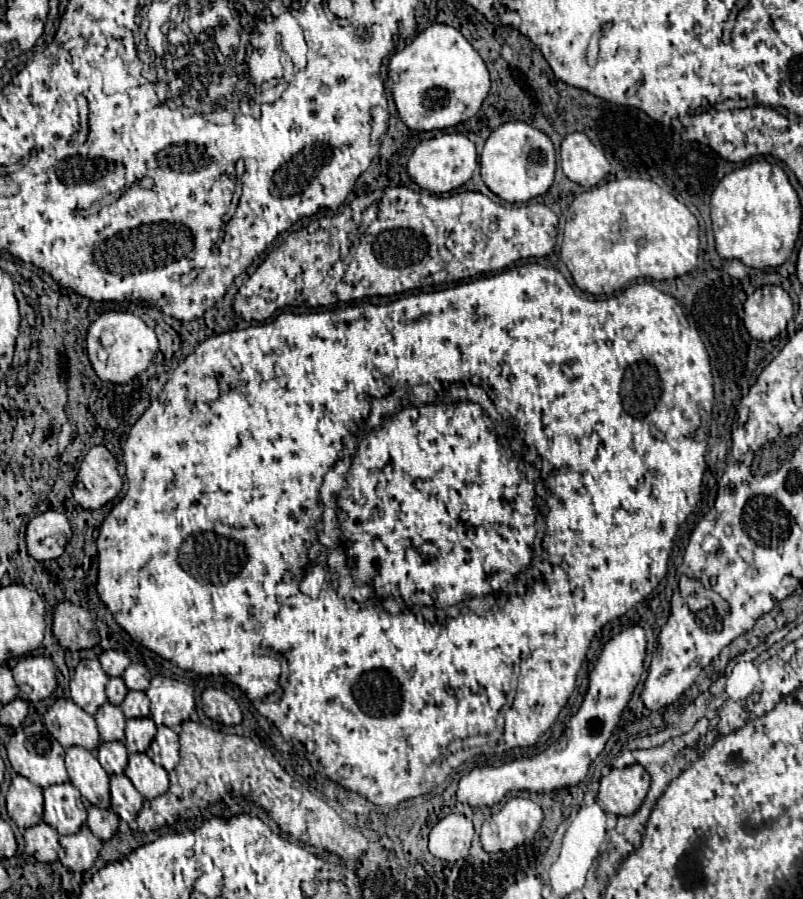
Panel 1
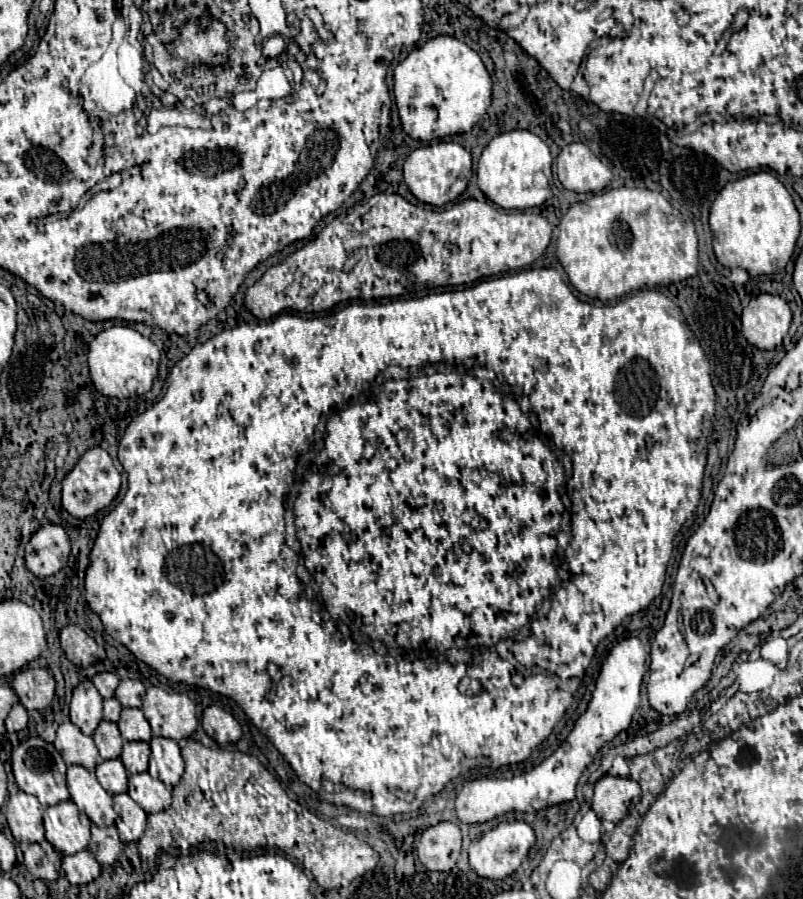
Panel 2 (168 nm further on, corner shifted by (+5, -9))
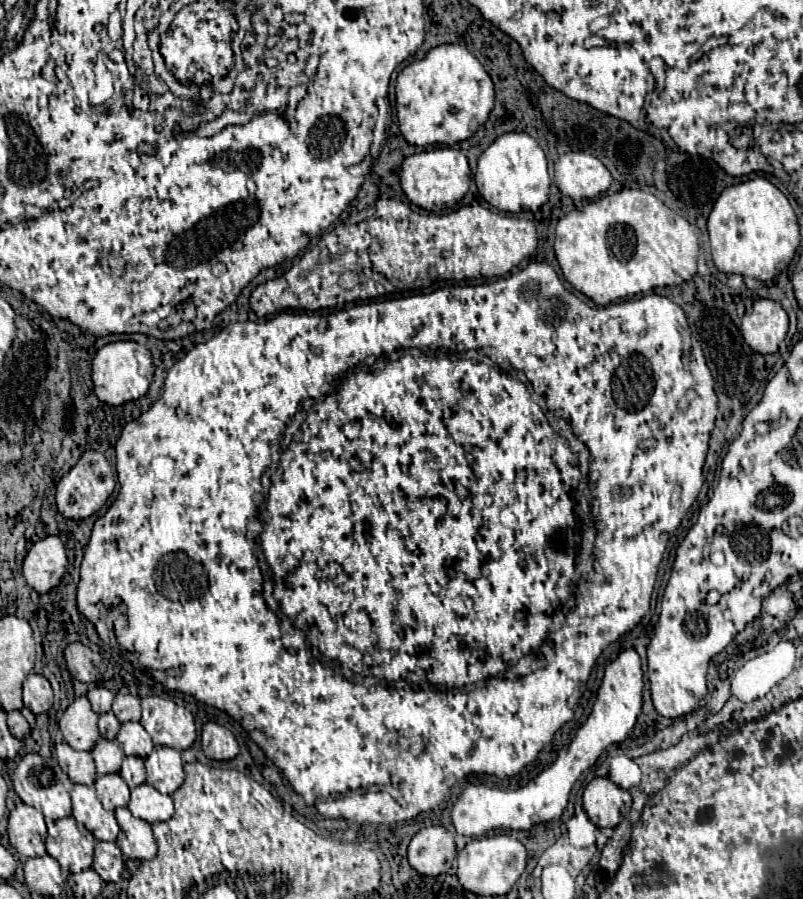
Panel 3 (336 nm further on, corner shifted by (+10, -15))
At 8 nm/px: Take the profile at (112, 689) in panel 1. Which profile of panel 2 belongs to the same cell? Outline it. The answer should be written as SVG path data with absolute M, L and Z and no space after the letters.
M116 698L104 700L104 720L108 720L108 722L118 722L120 712L122 712L122 706L120 706L120 702L118 702Z

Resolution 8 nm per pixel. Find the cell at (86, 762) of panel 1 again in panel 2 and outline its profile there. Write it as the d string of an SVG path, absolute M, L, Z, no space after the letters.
M82 766L68 768L68 790L72 802L84 812L96 826L112 826L116 820L112 796L100 786L96 774Z

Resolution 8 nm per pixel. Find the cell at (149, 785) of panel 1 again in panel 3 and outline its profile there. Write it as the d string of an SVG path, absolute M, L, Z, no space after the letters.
M139 784L131 790L129 810L133 816L143 818L149 824L169 820L173 816L173 800L171 796L165 796L157 792L149 784Z

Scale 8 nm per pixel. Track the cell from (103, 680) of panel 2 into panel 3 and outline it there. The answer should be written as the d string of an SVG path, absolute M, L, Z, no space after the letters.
M93 684L87 692L87 698L93 706L93 712L95 714L103 714L103 712L109 712L111 710L111 702L113 702L113 692L107 690L105 686L101 684Z

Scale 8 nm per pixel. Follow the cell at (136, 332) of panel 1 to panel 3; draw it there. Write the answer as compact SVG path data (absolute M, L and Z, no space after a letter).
M117 340L109 342L103 348L97 350L93 356L93 390L95 396L111 406L119 406L131 400L137 400L147 394L149 384L153 380L153 362L151 362L151 352L147 348L139 348L137 342L133 340Z

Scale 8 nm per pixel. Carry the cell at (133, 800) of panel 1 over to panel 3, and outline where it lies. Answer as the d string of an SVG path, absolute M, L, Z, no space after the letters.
M125 806L115 810L115 818L119 822L119 836L117 836L117 846L125 854L125 858L137 858L137 860L149 860L155 856L157 846L153 840L151 824L135 818Z

